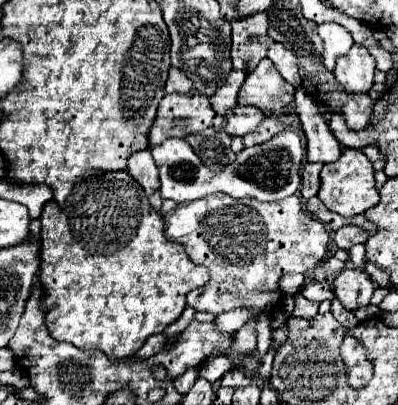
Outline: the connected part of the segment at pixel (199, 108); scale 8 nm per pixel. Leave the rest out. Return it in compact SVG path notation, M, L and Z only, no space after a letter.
M194 92L194 94L166 94L160 100L154 124L148 134L150 146L162 144L166 138L178 136L184 138L188 134L196 134L212 126L214 110L210 102Z

